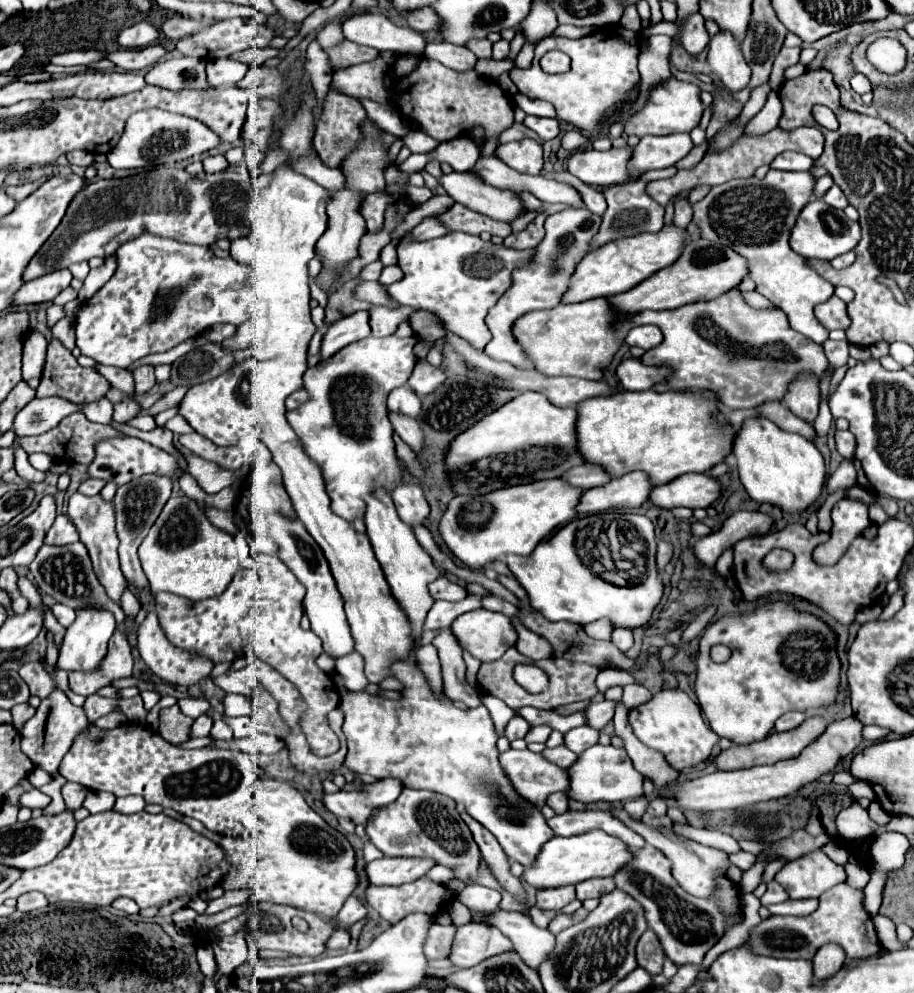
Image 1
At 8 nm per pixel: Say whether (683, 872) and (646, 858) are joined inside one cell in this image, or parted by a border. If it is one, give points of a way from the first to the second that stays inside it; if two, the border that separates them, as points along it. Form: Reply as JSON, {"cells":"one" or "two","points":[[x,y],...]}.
{"cells":"two","points":[[647,843],[653,849],[659,850],[659,853],[664,854],[665,859],[669,860],[672,876],[681,886],[681,889],[696,897]]}

